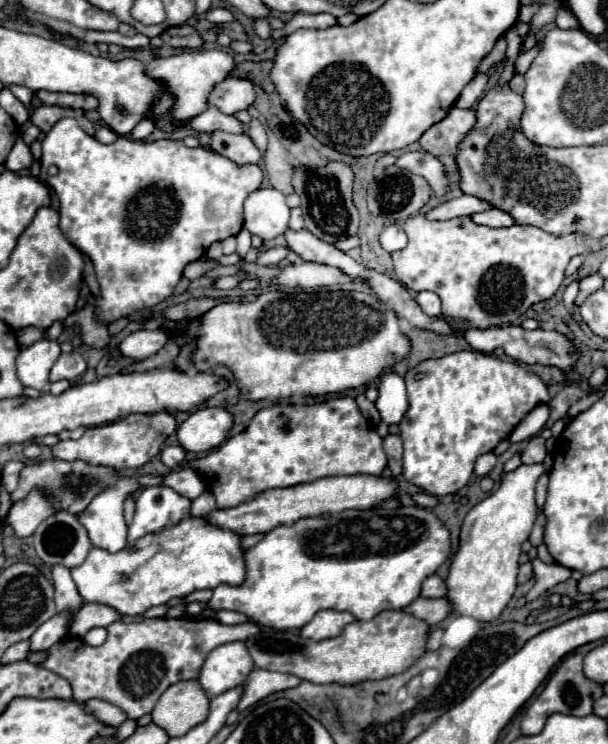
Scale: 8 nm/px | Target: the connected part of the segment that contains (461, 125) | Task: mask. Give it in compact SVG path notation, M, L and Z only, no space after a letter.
M452 106L448 116L438 124L434 124L432 128L428 128L418 142L426 152L434 156L456 154L460 142L464 140L464 136L468 136L468 132L472 132L474 126L476 126L476 112L472 108L460 110Z

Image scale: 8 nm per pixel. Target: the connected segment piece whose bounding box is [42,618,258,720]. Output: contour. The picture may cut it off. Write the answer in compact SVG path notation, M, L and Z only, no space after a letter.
M144 618L144 620L118 620L108 626L108 638L102 646L88 646L82 638L68 638L66 642L54 644L48 650L48 660L42 664L44 668L60 674L66 678L74 690L74 700L86 702L90 698L106 700L132 720L138 720L144 714L150 714L156 700L162 696L162 692L182 680L196 680L202 662L206 660L208 652L218 648L220 644L234 642L234 640L246 640L250 636L258 634L258 626L254 622L244 622L236 626L220 624L218 620L188 620L188 618Z

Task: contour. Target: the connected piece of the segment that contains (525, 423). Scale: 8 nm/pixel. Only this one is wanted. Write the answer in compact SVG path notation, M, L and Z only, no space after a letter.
M538 404L538 406L514 428L514 432L512 432L512 436L510 436L510 442L522 442L522 440L526 440L526 438L532 438L532 436L540 434L542 428L546 426L548 418L550 418L548 406L546 406L546 404Z

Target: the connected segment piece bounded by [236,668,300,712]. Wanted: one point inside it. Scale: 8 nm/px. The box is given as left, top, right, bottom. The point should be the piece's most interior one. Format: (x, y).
(260, 683)

